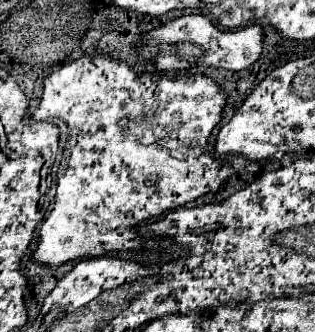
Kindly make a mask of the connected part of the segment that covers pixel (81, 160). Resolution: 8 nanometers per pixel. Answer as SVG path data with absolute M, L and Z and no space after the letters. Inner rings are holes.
M82 56L62 66L44 82L40 108L32 116L36 120L46 120L48 116L62 118L70 128L70 136L58 168L56 204L40 228L40 242L34 252L36 262L60 266L62 262L74 258L98 258L112 250L138 250L140 246L156 248L154 242L138 236L132 238L132 228L136 224L144 224L144 220L164 214L166 210L180 208L186 202L204 196L206 192L216 192L232 174L230 166L206 154L208 136L220 122L226 94L206 76L192 76L186 82L168 80L166 86L166 92L164 88L162 92L148 90L148 76L130 72L126 62L90 56ZM148 128L152 128L154 142L142 144L140 140L144 140L144 132ZM176 128L178 138L172 138Z

